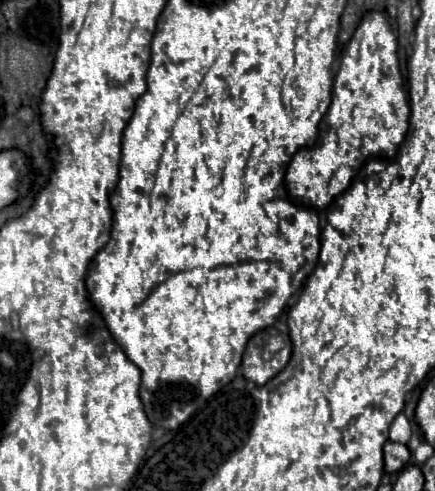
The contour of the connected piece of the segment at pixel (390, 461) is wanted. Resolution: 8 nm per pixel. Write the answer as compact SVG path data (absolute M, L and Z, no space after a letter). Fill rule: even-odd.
M387 442L383 448L383 454L385 454L385 470L387 472L401 470L411 458L409 448L405 444L397 444L397 442Z

